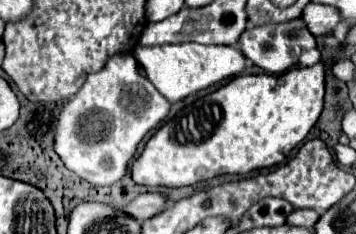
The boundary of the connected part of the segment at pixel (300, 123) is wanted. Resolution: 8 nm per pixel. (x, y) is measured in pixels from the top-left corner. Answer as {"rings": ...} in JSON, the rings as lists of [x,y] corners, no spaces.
{"rings":[[[314,64],[310,68],[290,68],[286,70],[284,74],[280,76],[272,76],[272,74],[258,74],[258,76],[236,76],[232,78],[228,84],[224,84],[222,88],[218,88],[216,92],[212,94],[206,94],[204,98],[198,98],[194,104],[190,106],[184,106],[180,112],[176,112],[174,118],[170,118],[166,124],[162,124],[154,134],[152,138],[146,142],[142,154],[138,158],[132,160],[132,170],[130,170],[130,176],[134,180],[134,184],[140,184],[140,186],[150,186],[150,188],[158,188],[158,186],[164,186],[164,188],[182,188],[182,186],[192,186],[196,182],[202,182],[202,180],[210,180],[214,176],[220,176],[220,174],[248,174],[248,172],[254,172],[254,170],[262,170],[262,168],[272,168],[280,162],[286,160],[286,156],[290,154],[290,150],[294,150],[310,132],[310,128],[316,124],[320,112],[322,112],[322,104],[324,104],[324,64]]]}

